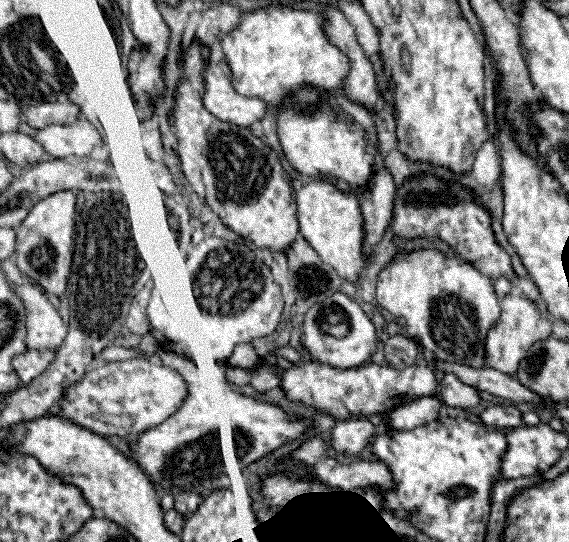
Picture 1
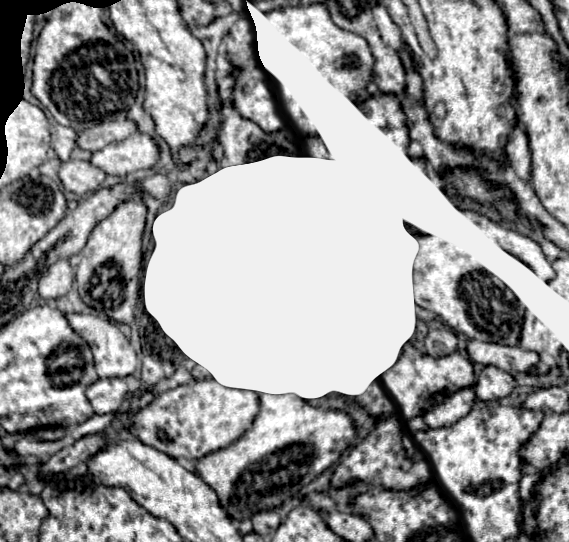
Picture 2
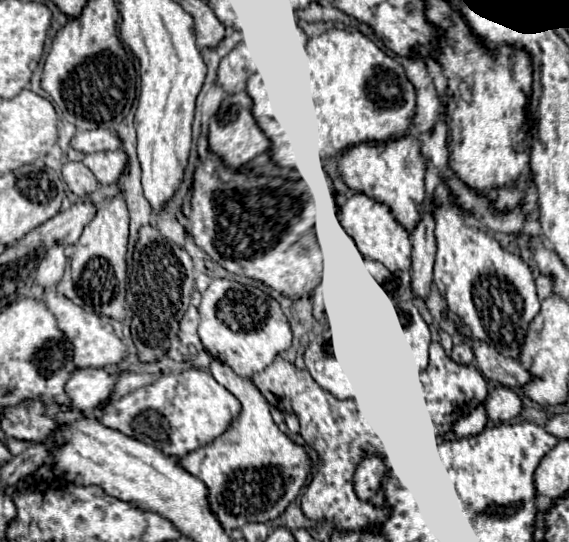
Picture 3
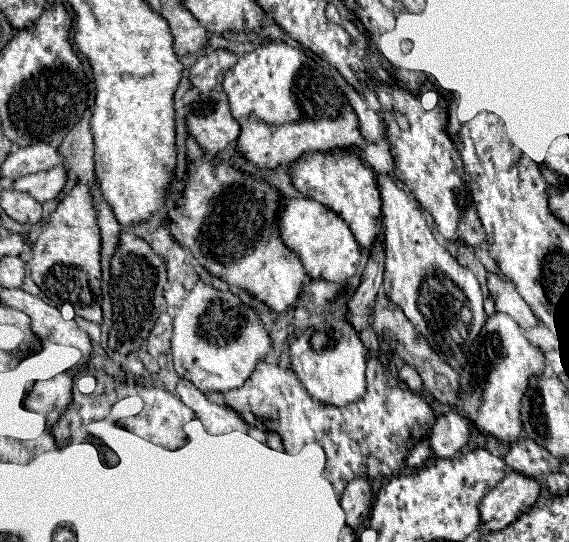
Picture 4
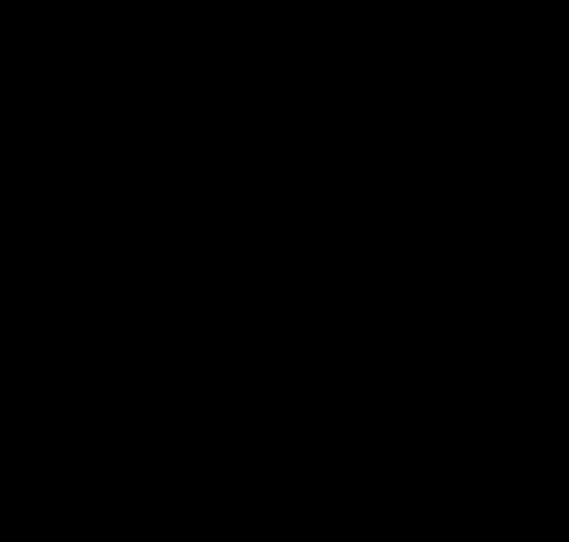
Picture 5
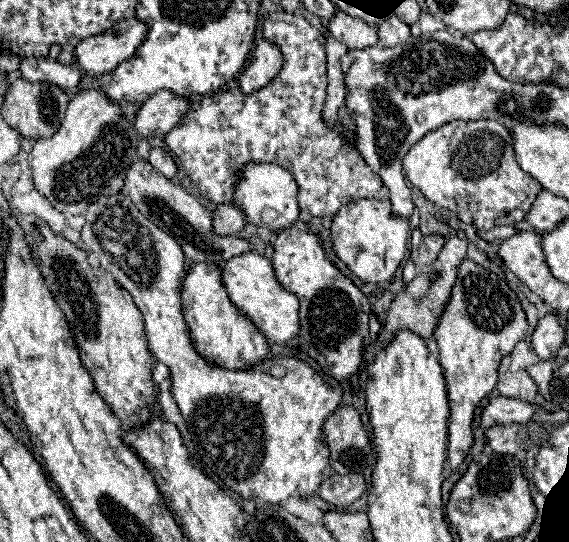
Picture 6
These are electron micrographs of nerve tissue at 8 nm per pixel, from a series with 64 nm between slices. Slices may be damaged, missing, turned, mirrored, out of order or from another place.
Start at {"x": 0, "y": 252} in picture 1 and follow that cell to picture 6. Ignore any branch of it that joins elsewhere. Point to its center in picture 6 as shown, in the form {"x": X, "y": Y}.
{"x": 548, "y": 336}

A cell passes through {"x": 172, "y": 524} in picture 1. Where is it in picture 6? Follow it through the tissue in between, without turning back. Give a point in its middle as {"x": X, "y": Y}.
{"x": 408, "y": 10}

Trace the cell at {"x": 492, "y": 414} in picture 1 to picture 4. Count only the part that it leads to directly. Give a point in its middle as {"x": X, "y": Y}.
{"x": 530, "y": 459}

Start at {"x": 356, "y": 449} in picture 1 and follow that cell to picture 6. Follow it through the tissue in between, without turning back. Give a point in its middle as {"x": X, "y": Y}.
{"x": 265, "y": 63}

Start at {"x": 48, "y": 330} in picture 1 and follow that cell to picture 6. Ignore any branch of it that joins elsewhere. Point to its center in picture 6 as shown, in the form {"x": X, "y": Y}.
{"x": 522, "y": 254}

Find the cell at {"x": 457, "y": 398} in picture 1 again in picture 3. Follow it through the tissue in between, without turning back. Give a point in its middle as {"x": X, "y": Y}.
{"x": 505, "y": 403}

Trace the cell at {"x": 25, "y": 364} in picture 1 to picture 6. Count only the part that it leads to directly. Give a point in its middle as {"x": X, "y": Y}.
{"x": 548, "y": 210}

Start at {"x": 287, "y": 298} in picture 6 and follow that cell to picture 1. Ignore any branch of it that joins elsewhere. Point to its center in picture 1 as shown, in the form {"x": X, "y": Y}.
{"x": 331, "y": 222}

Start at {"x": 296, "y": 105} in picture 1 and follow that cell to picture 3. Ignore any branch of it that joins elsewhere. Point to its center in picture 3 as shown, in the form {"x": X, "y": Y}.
{"x": 393, "y": 173}

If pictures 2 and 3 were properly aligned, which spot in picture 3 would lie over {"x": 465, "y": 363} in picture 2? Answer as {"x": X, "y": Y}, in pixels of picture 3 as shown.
{"x": 481, "y": 378}

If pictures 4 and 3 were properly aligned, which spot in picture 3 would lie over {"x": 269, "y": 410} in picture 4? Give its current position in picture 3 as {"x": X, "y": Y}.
{"x": 284, "y": 397}

